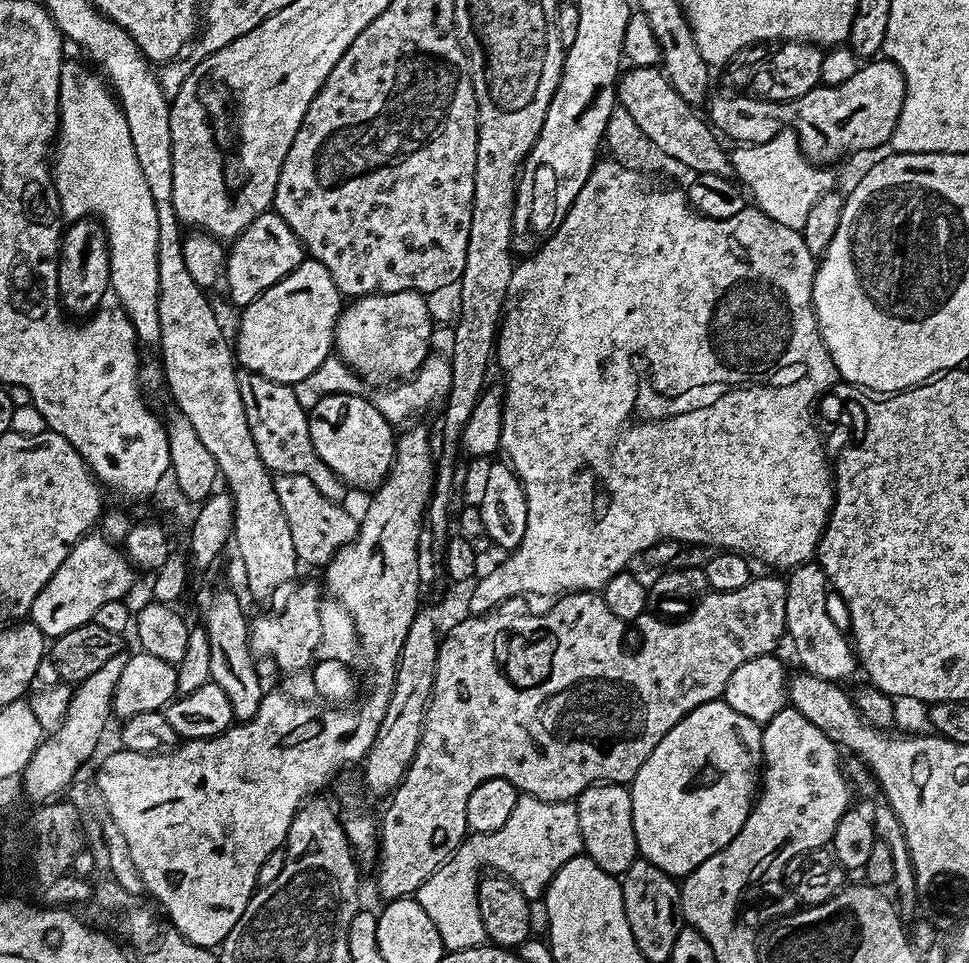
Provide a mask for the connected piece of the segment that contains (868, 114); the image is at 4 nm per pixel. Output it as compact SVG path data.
M887 58L869 59L856 71L854 78L845 81L839 86L816 85L814 90L807 91L799 98L779 102L774 100L757 100L751 94L719 94L713 95L707 101L707 119L713 129L721 137L734 140L739 145L761 145L762 142L770 142L783 130L791 130L799 138L800 149L808 160L821 166L831 164L836 158L844 154L856 154L868 152L871 148L880 148L891 141L894 134L894 126L898 126L898 114L906 111L904 99L908 96L909 81L905 80L902 70L893 60Z

